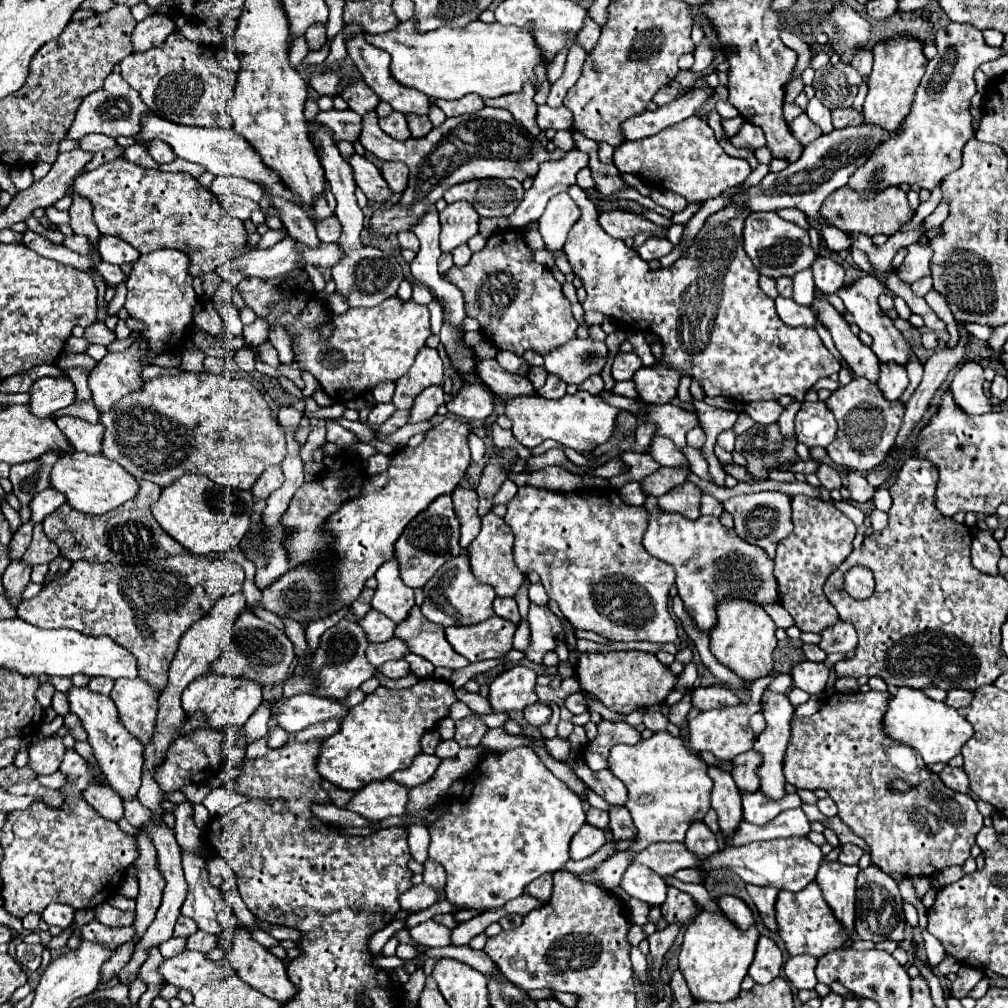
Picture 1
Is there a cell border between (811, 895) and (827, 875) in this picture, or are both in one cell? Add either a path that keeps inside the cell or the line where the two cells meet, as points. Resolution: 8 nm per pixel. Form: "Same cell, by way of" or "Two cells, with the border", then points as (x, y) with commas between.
Two cells, with the border (815, 880), (821, 888), (823, 897), (829, 904), (830, 910), (834, 913), (834, 918), (841, 922), (846, 932), (850, 934)

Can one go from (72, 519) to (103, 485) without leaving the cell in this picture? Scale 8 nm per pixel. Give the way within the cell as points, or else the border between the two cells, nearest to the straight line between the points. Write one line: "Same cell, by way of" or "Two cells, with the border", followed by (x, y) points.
Two cells, with the border (66, 502), (68, 506), (83, 511), (83, 513), (102, 515), (134, 499), (140, 489), (138, 480)

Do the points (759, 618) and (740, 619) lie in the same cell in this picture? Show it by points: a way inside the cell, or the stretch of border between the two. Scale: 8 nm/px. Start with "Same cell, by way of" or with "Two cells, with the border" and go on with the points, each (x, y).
Same cell, by way of (757, 626)

